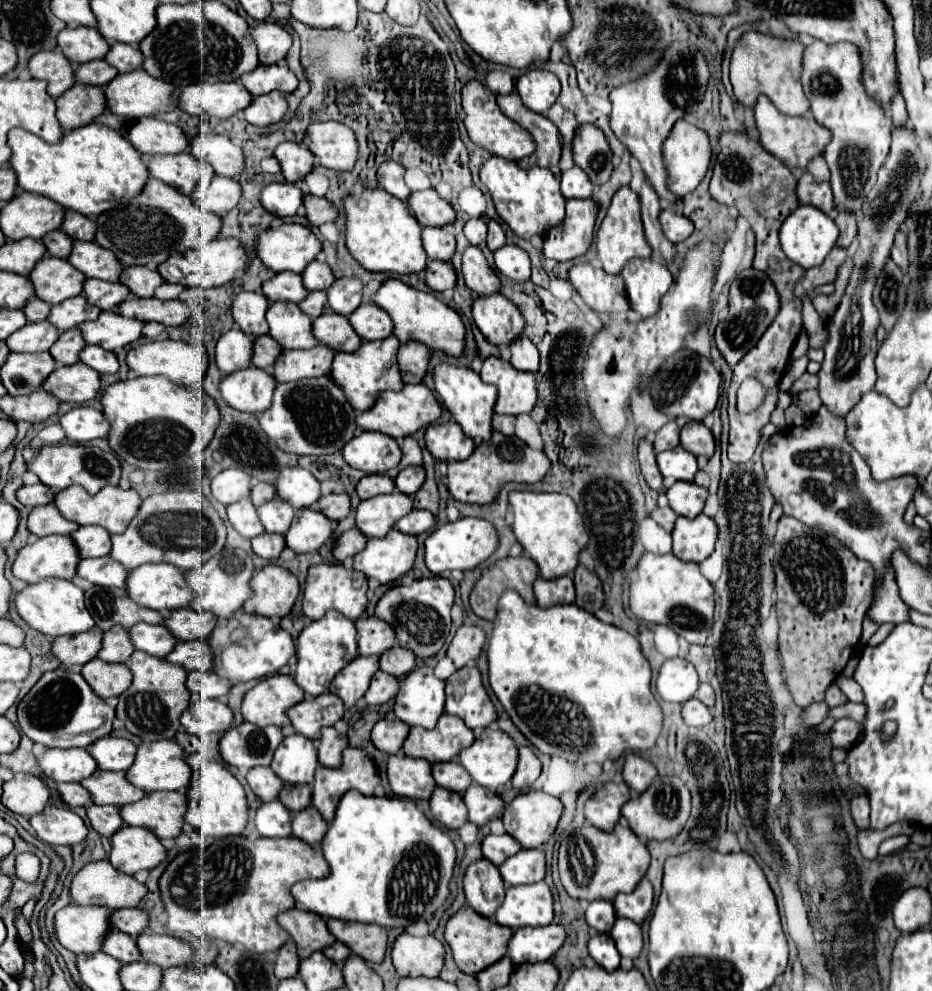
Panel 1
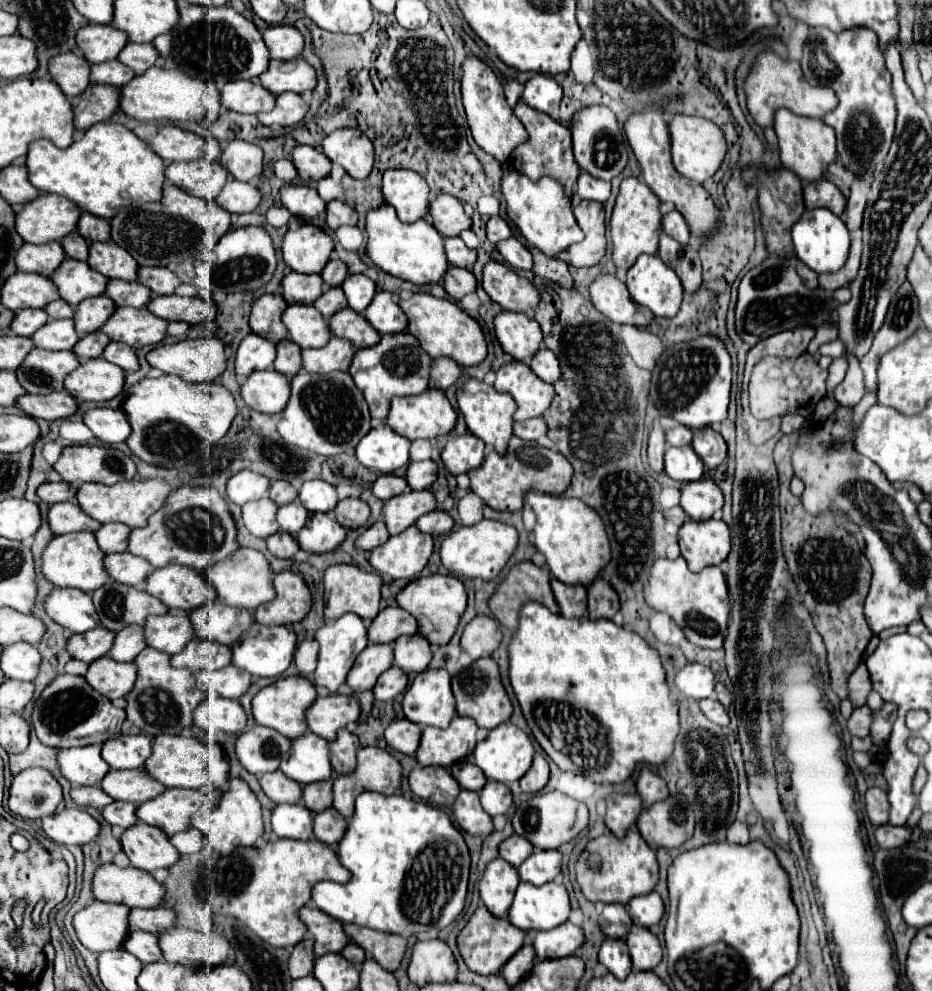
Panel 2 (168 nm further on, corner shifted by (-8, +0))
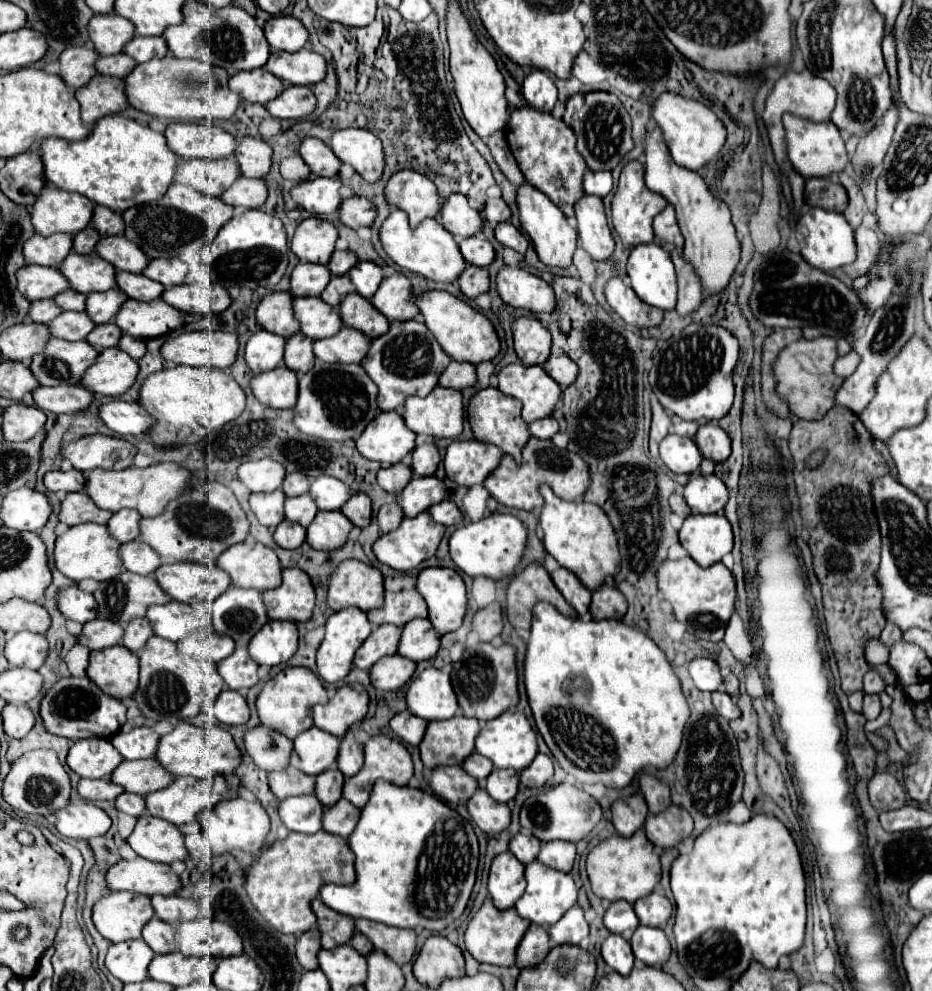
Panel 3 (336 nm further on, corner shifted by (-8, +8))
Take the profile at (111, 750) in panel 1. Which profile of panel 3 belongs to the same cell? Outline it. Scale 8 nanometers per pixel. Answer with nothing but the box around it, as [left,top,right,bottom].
[110,727,160,759]

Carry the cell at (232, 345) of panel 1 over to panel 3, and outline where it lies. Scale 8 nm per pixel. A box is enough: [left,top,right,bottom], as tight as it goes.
[244,329,286,373]

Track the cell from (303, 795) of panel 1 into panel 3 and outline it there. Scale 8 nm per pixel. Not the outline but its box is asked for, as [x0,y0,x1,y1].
[314,769,344,807]

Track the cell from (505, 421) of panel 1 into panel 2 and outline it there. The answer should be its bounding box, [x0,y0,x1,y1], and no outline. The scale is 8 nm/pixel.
[514,417,548,441]

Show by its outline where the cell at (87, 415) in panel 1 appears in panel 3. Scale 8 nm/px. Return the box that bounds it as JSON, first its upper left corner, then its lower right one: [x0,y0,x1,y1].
[98,401,152,435]

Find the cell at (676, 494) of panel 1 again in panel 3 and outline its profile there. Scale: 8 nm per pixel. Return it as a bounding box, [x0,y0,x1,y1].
[684,473,728,513]

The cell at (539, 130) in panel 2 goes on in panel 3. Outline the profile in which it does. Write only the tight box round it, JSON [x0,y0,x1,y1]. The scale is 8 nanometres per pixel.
[506,105,586,221]

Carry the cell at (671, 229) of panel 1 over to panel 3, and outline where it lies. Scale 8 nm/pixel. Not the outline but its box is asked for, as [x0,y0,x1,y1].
[654,205,684,249]

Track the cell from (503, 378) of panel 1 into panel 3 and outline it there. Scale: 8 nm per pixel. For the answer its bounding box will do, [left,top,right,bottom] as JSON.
[496,363,562,423]

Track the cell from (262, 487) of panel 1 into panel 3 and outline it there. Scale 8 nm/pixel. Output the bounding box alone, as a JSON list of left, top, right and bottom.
[282,473,308,497]

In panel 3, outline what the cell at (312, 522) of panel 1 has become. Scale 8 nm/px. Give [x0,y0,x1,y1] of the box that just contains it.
[306,511,352,551]

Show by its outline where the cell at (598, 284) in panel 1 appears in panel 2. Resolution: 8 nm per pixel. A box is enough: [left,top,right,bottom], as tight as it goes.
[590,275,654,327]

